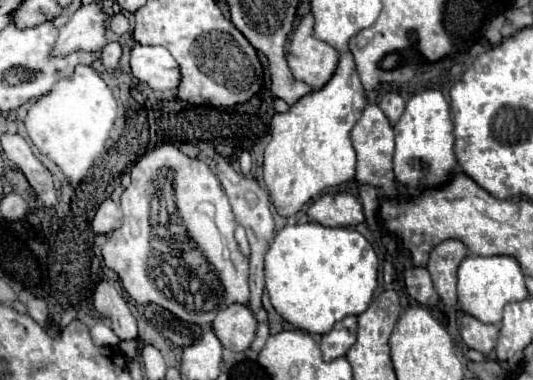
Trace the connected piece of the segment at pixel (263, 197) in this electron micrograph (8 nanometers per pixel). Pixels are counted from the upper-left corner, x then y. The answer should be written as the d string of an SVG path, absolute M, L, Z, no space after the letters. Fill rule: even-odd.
M218 157L218 179L222 181L222 187L224 187L224 191L230 199L236 221L246 229L246 235L248 235L248 241L250 241L250 249L252 249L252 255L250 255L250 293L252 295L250 295L248 307L256 315L258 309L262 307L262 293L264 293L264 253L268 249L268 241L270 241L272 231L274 231L270 199L268 199L266 189L254 177L248 177L248 175L242 175L242 173L238 175L224 157Z

